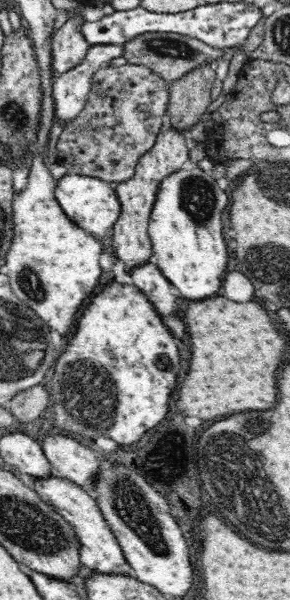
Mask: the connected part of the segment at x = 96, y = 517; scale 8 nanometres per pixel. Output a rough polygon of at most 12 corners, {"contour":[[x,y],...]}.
{"contour":[[56,478],[31,488],[73,527],[83,566],[135,577],[87,489]]}

